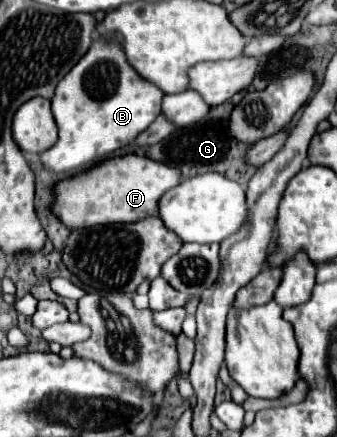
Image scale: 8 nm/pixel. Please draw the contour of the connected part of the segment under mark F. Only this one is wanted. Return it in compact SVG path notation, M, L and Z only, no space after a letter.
M139 155L113 157L87 173L57 183L53 213L71 229L107 223L137 223L151 215L159 215L159 197L179 183L181 169L175 165Z

